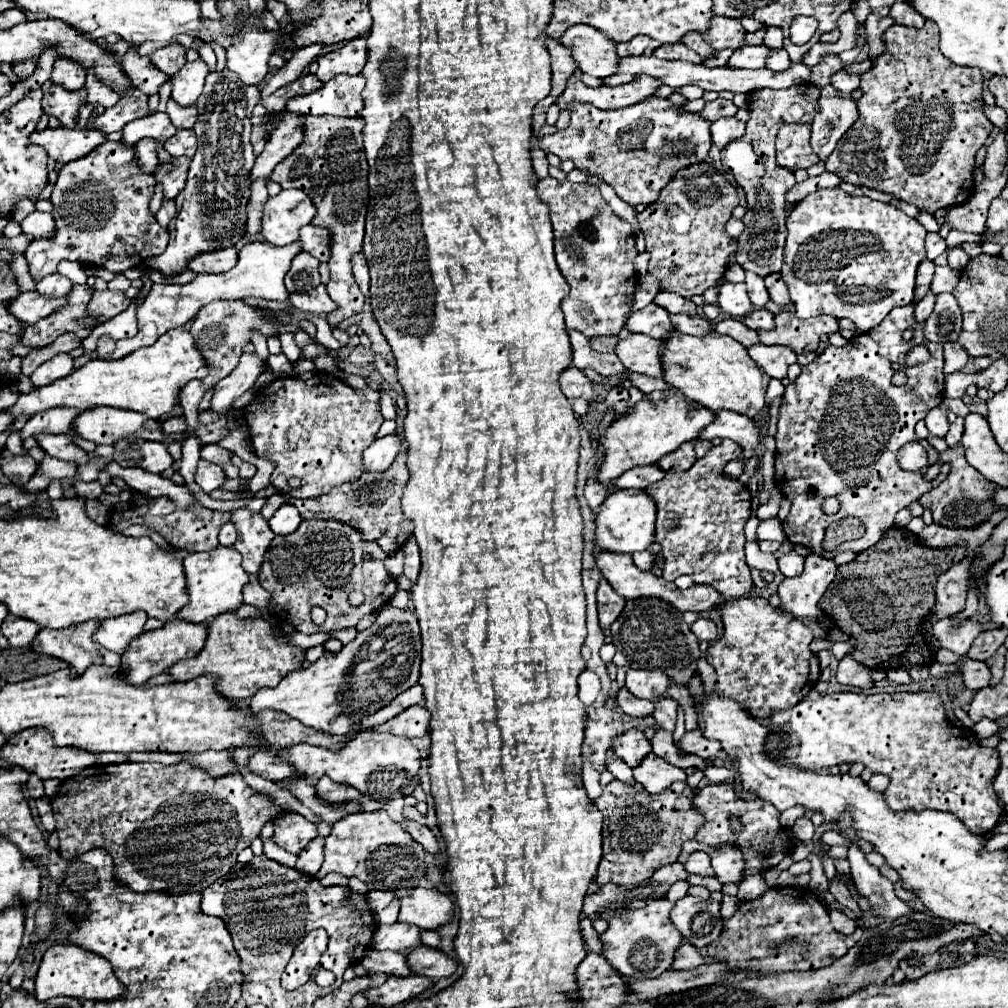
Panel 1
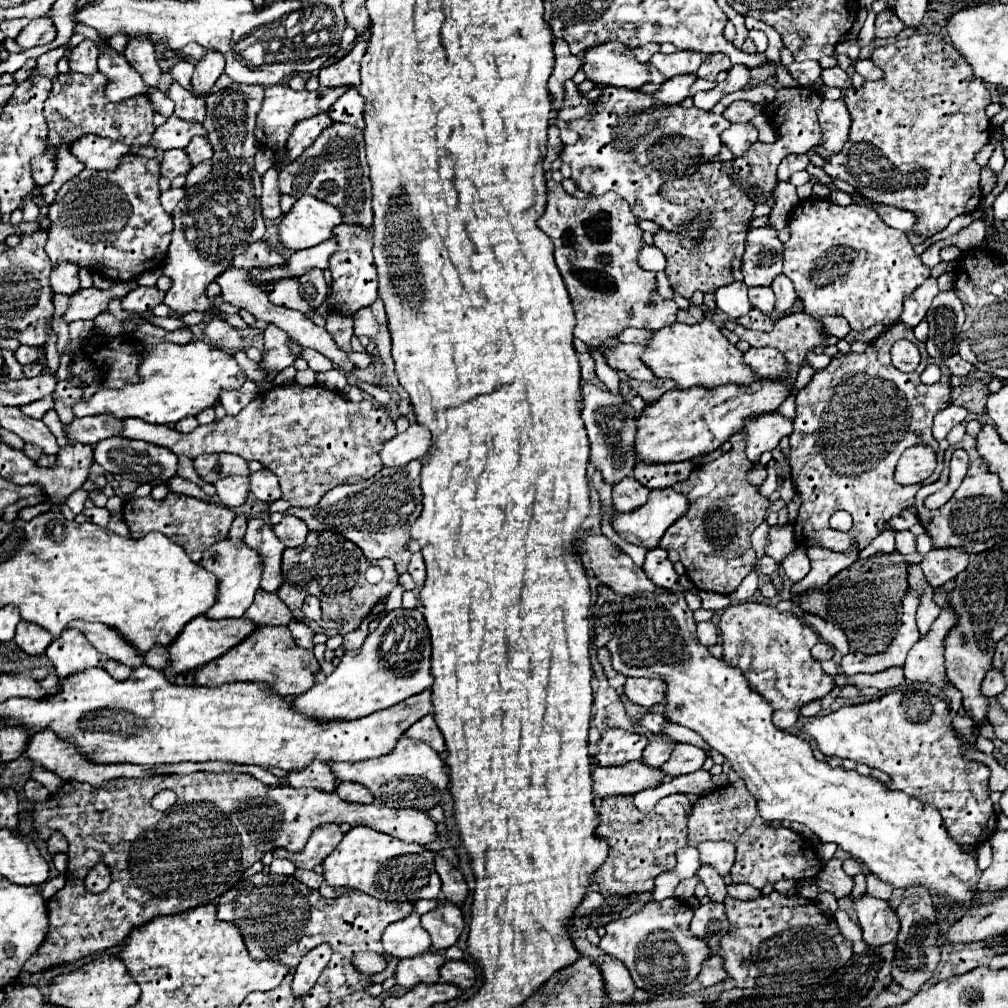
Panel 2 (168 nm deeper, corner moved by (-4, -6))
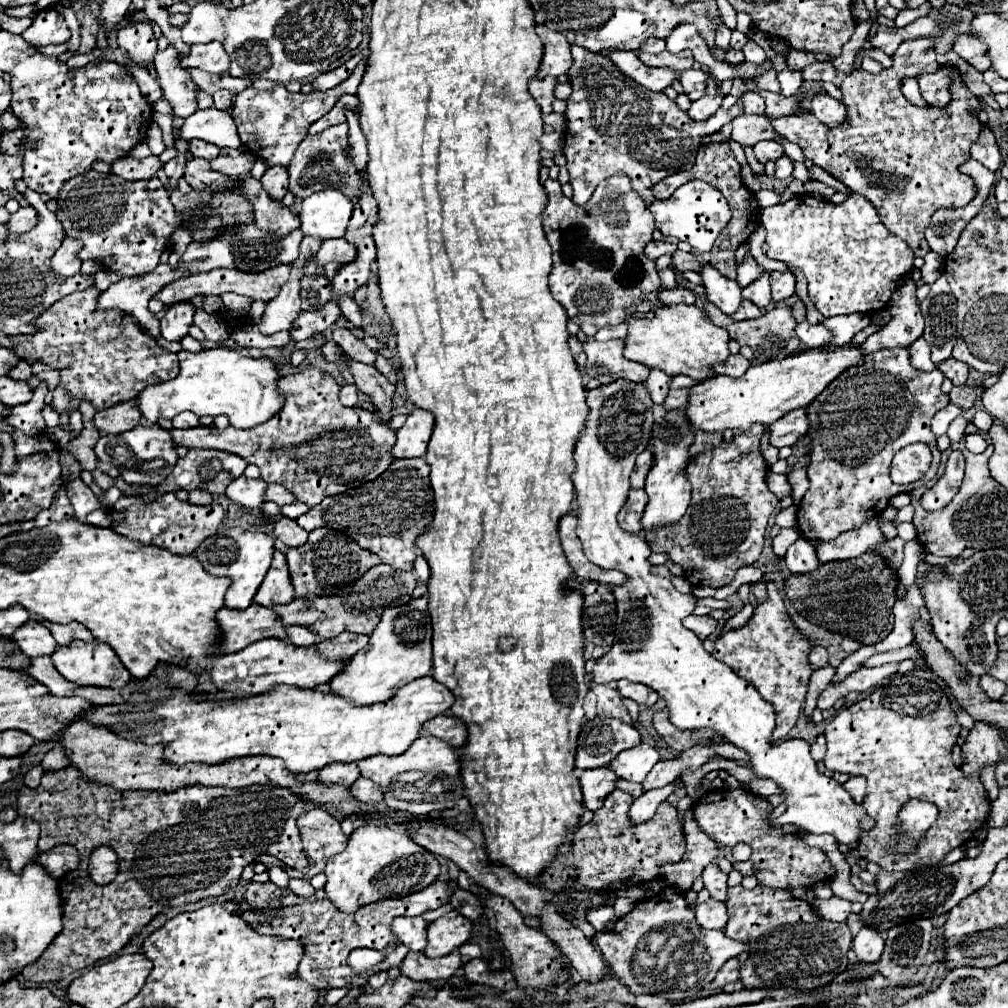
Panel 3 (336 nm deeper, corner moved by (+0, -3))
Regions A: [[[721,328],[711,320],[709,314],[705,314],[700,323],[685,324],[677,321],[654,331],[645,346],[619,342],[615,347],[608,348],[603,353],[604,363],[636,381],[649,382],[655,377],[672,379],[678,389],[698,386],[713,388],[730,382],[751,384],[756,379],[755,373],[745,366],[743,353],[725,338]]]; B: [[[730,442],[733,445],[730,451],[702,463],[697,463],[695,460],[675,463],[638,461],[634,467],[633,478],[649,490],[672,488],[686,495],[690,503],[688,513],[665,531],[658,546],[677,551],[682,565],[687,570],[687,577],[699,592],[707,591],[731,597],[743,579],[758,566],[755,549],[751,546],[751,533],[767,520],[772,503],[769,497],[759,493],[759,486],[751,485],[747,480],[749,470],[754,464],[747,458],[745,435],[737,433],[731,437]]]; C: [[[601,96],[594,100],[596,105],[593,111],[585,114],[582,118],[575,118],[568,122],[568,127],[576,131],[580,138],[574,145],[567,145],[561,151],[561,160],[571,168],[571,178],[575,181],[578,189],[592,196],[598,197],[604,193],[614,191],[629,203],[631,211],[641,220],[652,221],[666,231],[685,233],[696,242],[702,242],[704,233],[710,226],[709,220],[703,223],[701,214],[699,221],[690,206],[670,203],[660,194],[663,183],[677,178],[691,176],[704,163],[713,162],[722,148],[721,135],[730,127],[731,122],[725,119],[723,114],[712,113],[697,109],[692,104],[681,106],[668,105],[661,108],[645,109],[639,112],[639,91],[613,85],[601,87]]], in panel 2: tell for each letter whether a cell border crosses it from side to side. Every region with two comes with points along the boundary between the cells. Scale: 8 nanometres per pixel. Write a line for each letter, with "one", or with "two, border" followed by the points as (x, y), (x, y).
A: two, border (644, 346), (639, 357), (655, 376)
B: two, border (696, 462), (688, 475), (683, 480), (676, 482), (672, 487)
C: one

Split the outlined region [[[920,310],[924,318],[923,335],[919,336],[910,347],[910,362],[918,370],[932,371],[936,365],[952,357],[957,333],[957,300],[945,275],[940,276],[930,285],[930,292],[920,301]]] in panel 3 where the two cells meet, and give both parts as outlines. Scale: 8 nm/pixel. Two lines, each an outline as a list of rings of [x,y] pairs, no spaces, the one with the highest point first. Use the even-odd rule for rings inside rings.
[[[945,275],[930,285],[930,292],[920,301],[924,318],[923,337],[930,346],[930,358],[934,364],[942,364],[952,357],[957,333],[957,300]]]
[[[922,335],[911,344],[910,362],[918,370],[932,371],[936,364],[930,358],[930,346]]]

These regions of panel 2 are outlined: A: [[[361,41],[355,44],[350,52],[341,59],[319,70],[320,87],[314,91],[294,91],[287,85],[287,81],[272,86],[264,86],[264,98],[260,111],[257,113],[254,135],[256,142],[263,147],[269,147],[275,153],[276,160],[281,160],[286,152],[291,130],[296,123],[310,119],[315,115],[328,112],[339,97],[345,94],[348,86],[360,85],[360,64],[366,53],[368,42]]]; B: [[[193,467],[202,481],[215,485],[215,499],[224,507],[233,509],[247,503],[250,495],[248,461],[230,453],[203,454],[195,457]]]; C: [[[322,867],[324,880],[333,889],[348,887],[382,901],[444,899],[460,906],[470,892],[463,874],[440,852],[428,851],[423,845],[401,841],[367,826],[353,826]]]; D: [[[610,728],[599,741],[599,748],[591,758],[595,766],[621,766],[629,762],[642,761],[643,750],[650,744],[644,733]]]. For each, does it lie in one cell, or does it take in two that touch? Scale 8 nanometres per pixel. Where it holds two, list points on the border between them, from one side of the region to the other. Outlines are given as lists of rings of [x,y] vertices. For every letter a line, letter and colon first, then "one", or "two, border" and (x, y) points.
A: two, border (347, 86), (333, 87), (320, 87)
B: two, border (249, 476), (231, 475), (220, 478), (213, 483)
C: two, border (434, 852), (435, 870), (441, 882), (441, 898)
D: one

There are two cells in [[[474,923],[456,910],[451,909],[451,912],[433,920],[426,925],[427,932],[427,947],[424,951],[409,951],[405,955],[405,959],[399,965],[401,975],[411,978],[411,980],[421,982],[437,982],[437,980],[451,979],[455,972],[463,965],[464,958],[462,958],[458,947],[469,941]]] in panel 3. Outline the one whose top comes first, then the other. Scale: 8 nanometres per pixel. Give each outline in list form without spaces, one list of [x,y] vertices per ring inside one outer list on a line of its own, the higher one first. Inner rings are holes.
[[[456,910],[426,925],[427,947],[424,954],[431,958],[445,956],[469,941],[474,923]]]
[[[458,949],[439,958],[426,956],[424,951],[409,951],[398,968],[401,975],[411,980],[428,983],[437,980],[447,982],[463,963],[464,958]]]

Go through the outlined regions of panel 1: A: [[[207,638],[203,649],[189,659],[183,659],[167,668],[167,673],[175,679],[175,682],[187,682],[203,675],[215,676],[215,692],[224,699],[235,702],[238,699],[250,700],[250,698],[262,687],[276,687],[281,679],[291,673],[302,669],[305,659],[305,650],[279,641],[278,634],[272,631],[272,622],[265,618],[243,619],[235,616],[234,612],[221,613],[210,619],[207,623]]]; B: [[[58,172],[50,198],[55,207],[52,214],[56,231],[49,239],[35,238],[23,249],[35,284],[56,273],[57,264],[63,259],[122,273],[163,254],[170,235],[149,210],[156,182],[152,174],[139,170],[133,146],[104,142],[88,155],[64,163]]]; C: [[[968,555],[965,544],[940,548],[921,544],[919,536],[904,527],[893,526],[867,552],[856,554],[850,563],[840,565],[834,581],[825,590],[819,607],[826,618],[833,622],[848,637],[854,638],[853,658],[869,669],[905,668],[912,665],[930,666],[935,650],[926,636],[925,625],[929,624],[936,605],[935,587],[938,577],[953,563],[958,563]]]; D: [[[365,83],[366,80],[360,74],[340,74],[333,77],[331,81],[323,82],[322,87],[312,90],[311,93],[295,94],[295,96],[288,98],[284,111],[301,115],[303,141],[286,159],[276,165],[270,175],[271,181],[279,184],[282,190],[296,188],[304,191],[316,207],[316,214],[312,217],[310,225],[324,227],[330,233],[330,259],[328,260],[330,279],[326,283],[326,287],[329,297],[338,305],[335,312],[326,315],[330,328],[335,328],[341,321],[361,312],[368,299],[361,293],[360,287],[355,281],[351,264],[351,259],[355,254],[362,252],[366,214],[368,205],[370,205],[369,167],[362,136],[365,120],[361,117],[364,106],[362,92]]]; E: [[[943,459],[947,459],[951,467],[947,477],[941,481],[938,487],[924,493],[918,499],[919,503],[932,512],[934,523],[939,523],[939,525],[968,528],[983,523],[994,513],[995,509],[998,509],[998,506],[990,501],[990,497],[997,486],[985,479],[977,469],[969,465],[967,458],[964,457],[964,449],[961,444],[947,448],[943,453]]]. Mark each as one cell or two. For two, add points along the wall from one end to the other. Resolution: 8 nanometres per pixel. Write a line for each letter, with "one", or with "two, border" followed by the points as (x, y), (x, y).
A: one
B: one
C: one
D: two, border (301, 115), (303, 113), (360, 116)
E: one

